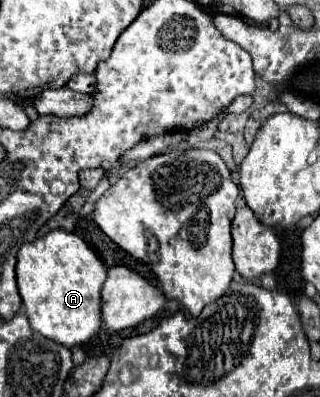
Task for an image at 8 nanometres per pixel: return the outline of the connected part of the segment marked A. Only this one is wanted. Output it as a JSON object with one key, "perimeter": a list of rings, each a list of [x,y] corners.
{"perimeter":[[[53,229],[45,237],[39,237],[33,243],[25,243],[17,253],[17,285],[31,329],[69,349],[87,343],[99,333],[103,325],[101,287],[105,283],[105,277],[107,269],[103,261],[89,249],[89,245],[81,237],[61,229]]]}

